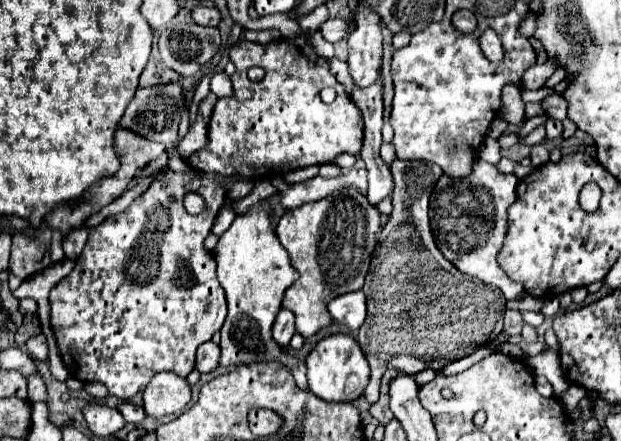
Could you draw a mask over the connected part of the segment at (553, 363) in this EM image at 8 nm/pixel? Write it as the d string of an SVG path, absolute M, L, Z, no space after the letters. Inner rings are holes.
M546 349L540 355L530 357L526 363L534 371L534 375L544 375L550 381L550 385L554 387L554 395L562 395L568 391L570 381L566 381L566 375L562 373L562 365L558 365L558 353Z

